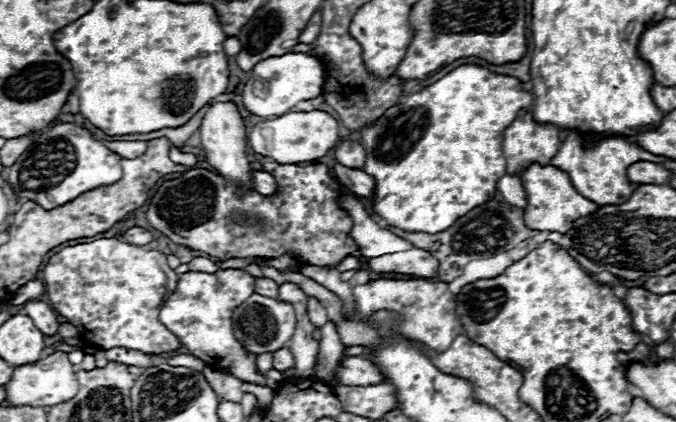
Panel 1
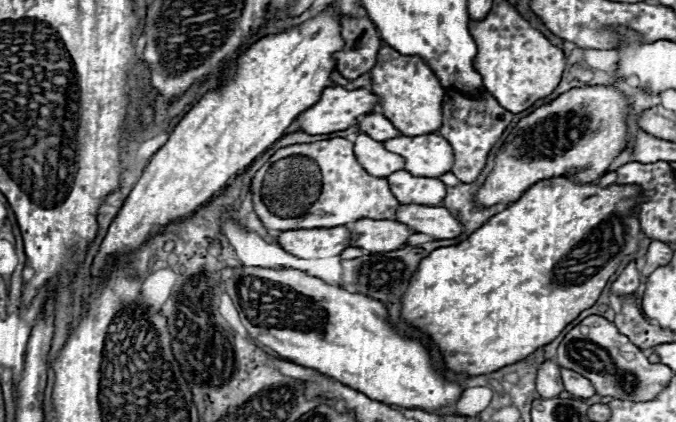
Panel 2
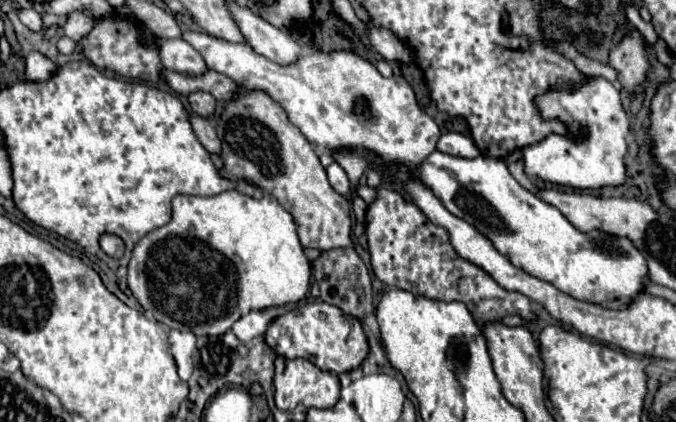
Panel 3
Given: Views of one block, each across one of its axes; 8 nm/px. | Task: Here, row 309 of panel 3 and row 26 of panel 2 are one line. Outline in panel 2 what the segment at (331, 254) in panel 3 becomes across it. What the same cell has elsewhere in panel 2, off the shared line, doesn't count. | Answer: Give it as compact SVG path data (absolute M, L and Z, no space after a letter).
M340 16L338 22L340 22L340 34L344 38L344 46L334 54L336 70L346 80L356 80L358 76L374 68L382 40L368 18Z

